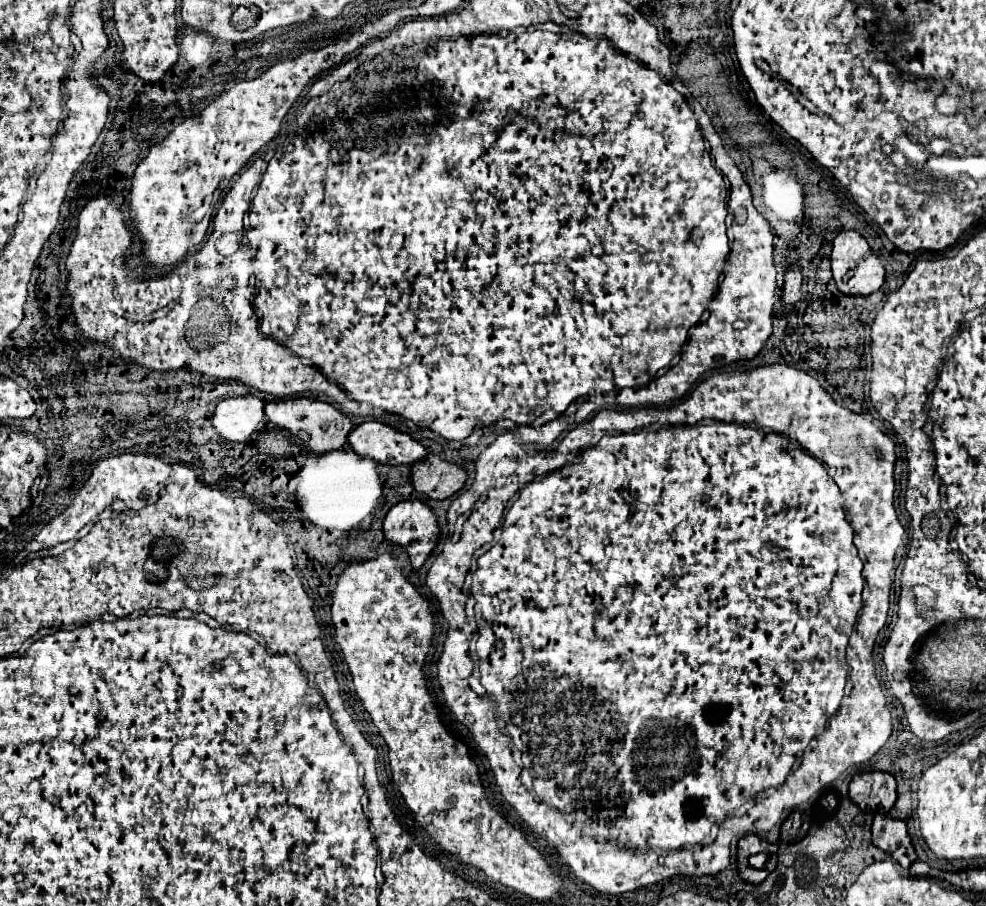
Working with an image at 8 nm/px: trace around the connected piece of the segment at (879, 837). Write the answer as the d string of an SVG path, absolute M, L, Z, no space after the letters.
M875 815L871 833L873 833L873 845L891 855L897 853L895 857L901 865L907 867L915 861L915 851L913 851L905 821L891 819L887 815Z

